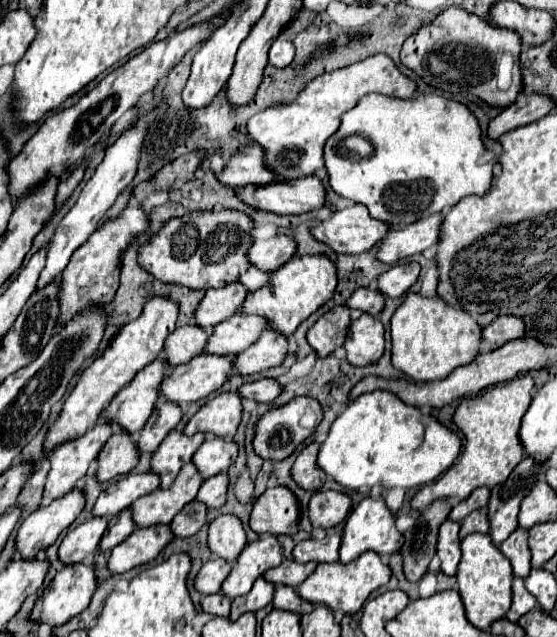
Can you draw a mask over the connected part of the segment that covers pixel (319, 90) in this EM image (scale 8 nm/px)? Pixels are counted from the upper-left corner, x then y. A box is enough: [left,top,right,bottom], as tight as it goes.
[247,54,417,180]

